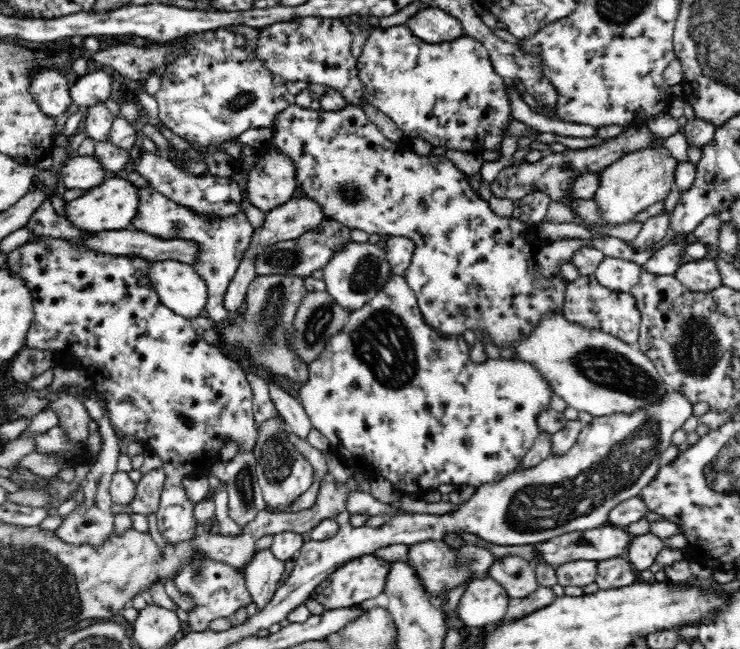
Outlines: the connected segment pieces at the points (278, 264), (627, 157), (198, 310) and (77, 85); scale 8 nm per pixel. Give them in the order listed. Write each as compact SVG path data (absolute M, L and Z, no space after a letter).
M325 218L315 230L306 232L298 239L268 246L264 252L257 256L258 260L254 263L256 273L257 275L296 276L303 279L310 277L314 271L324 269L333 254L342 250L348 242L352 242L350 233L351 230L343 226L341 222Z
M664 146L644 147L618 157L613 163L600 171L600 186L594 192L593 200L599 204L605 224L626 224L633 221L637 214L647 210L653 204L663 202L674 187L674 172L679 161L672 156L670 150Z
M154 261L149 280L160 301L172 312L189 320L204 313L208 287L194 266L179 261Z
M98 66L78 77L69 90L73 103L84 108L110 98L110 92L112 92L112 75L110 72L102 71Z

